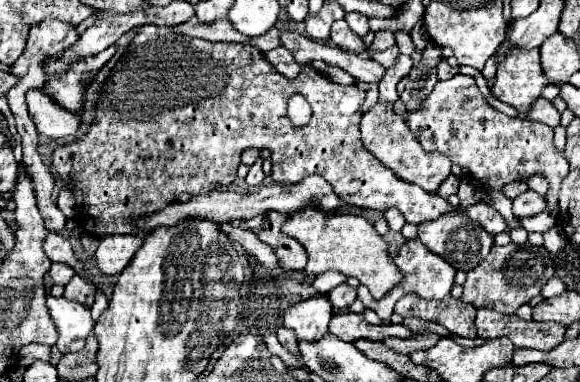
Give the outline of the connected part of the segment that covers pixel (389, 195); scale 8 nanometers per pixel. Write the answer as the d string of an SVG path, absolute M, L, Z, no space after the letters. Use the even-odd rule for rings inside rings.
M143 25L133 37L129 49L121 61L111 71L109 81L103 85L103 93L97 105L97 121L89 127L89 133L69 145L53 151L53 173L63 179L63 185L73 191L77 205L75 217L83 233L93 237L105 237L115 233L137 233L133 221L147 213L153 213L167 203L173 203L177 195L201 195L215 187L229 187L237 177L237 167L241 163L241 153L245 149L269 149L273 157L273 179L277 183L297 183L307 175L323 175L333 185L335 193L353 207L385 211L397 207L407 223L419 225L429 219L437 219L449 211L465 211L473 221L481 223L489 233L497 235L511 231L511 225L487 203L477 203L469 209L451 207L443 197L429 195L421 187L399 179L391 169L377 161L361 143L359 121L361 105L365 101L365 91L357 85L337 85L331 83L319 71L305 67L293 83L285 79L277 69L265 59L265 55L243 43L227 45L227 67L217 63L217 59L205 59L201 51L189 51L193 43L205 43L205 39L193 39L171 31L171 27ZM289 91L301 91L309 101L313 115L303 127L293 127L287 119Z

